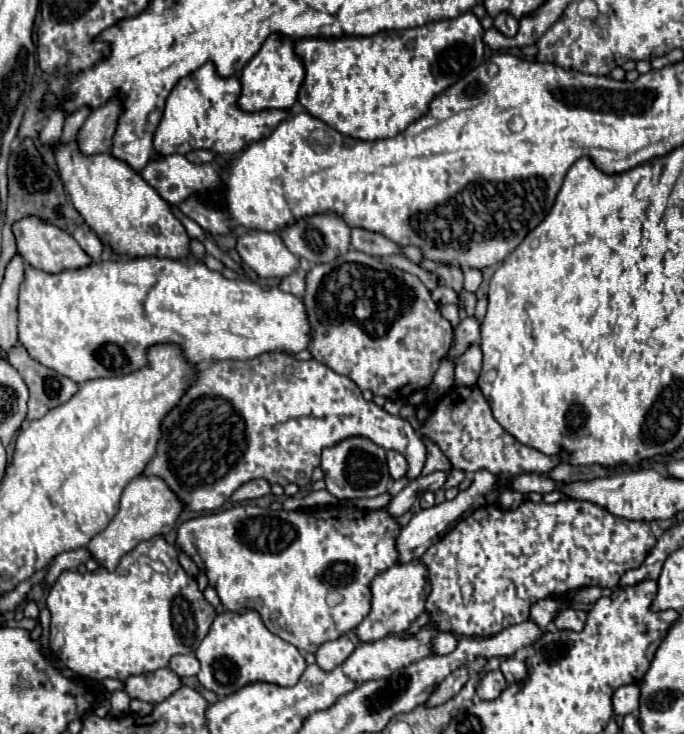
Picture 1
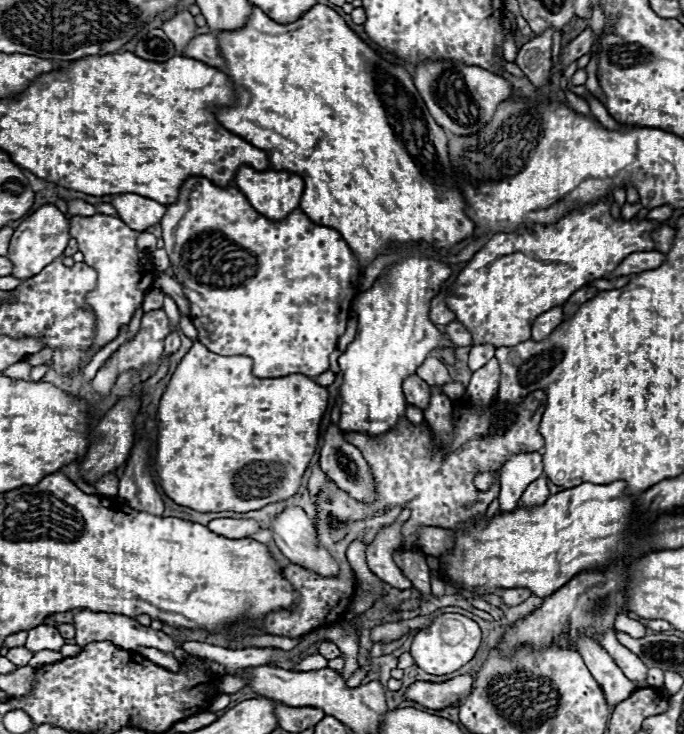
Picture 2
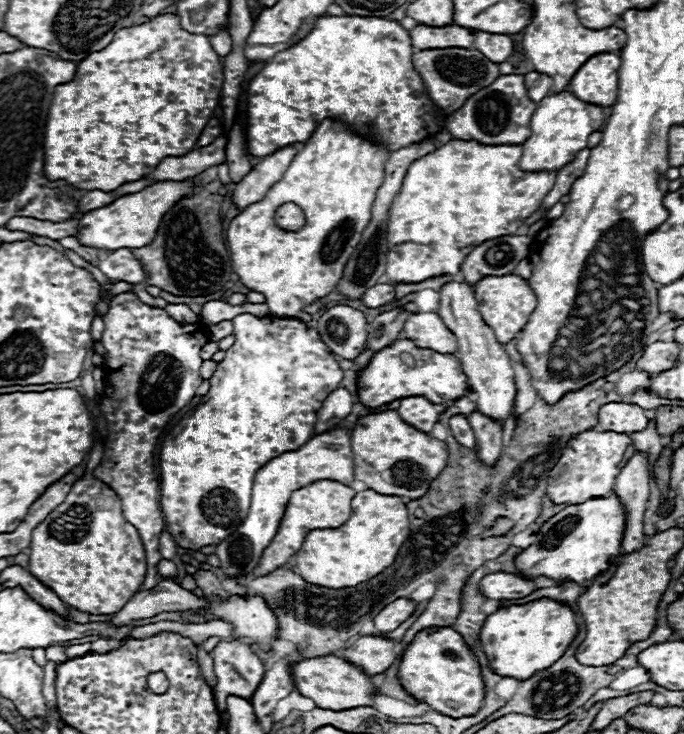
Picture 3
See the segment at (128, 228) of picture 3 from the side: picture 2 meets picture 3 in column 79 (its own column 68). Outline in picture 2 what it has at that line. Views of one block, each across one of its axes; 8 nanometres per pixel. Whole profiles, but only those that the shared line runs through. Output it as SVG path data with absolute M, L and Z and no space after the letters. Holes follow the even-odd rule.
M46 204L42 208L38 208L32 216L28 216L12 234L10 238L10 246L8 246L8 260L14 264L12 276L26 280L36 276L40 270L44 270L44 266L48 266L50 262L54 262L56 258L62 256L66 244L70 240L68 234L68 218L52 204Z

